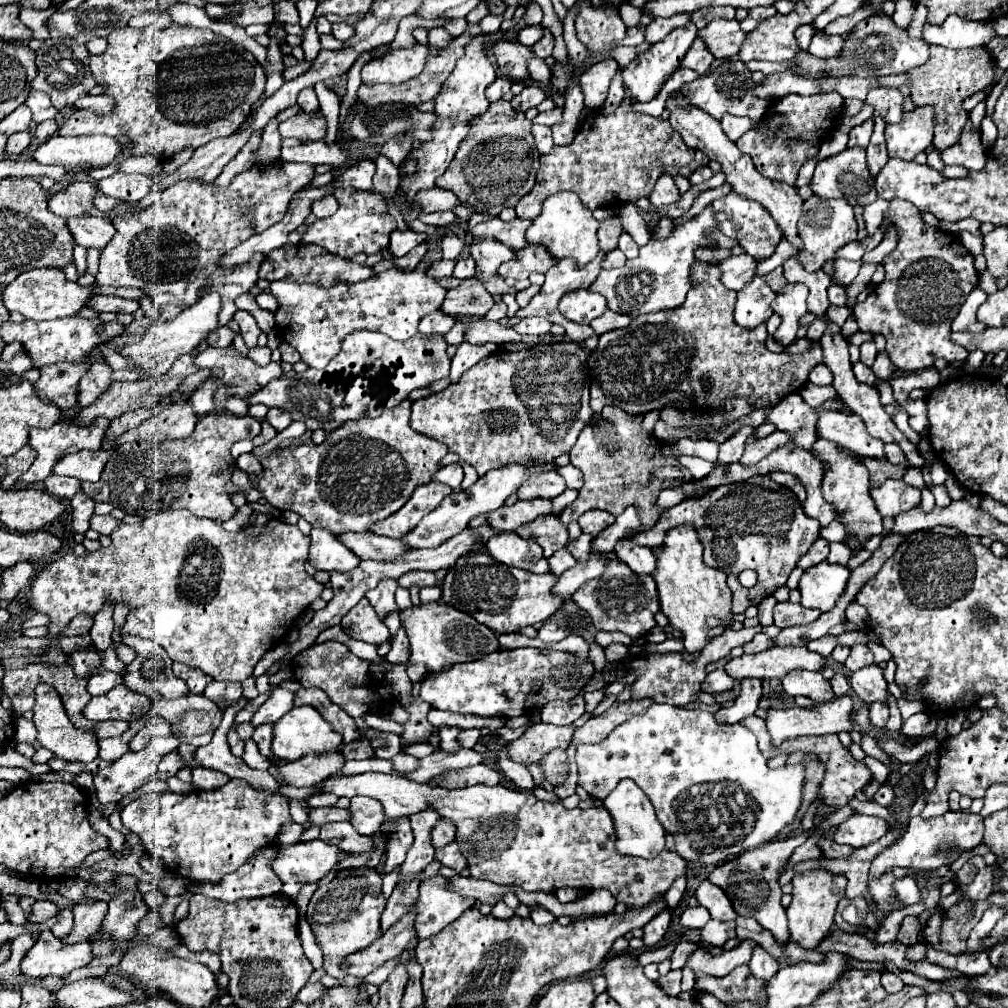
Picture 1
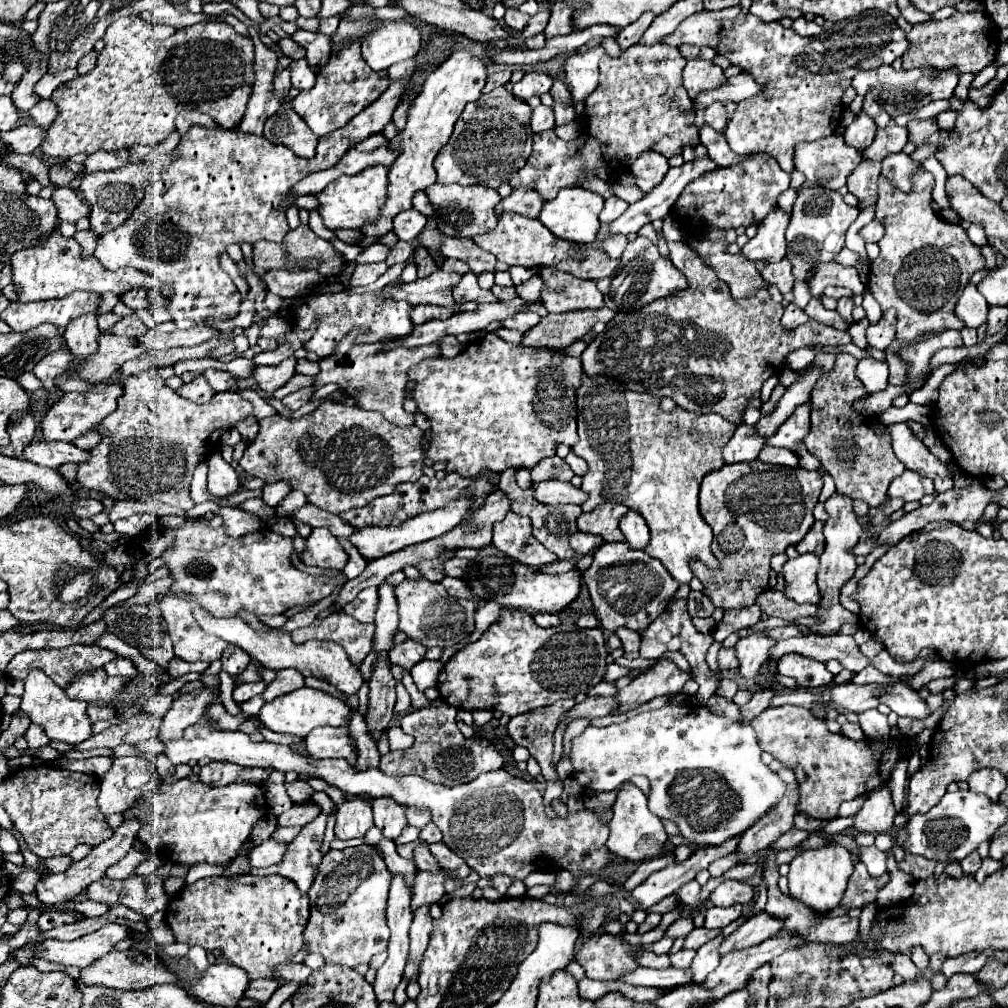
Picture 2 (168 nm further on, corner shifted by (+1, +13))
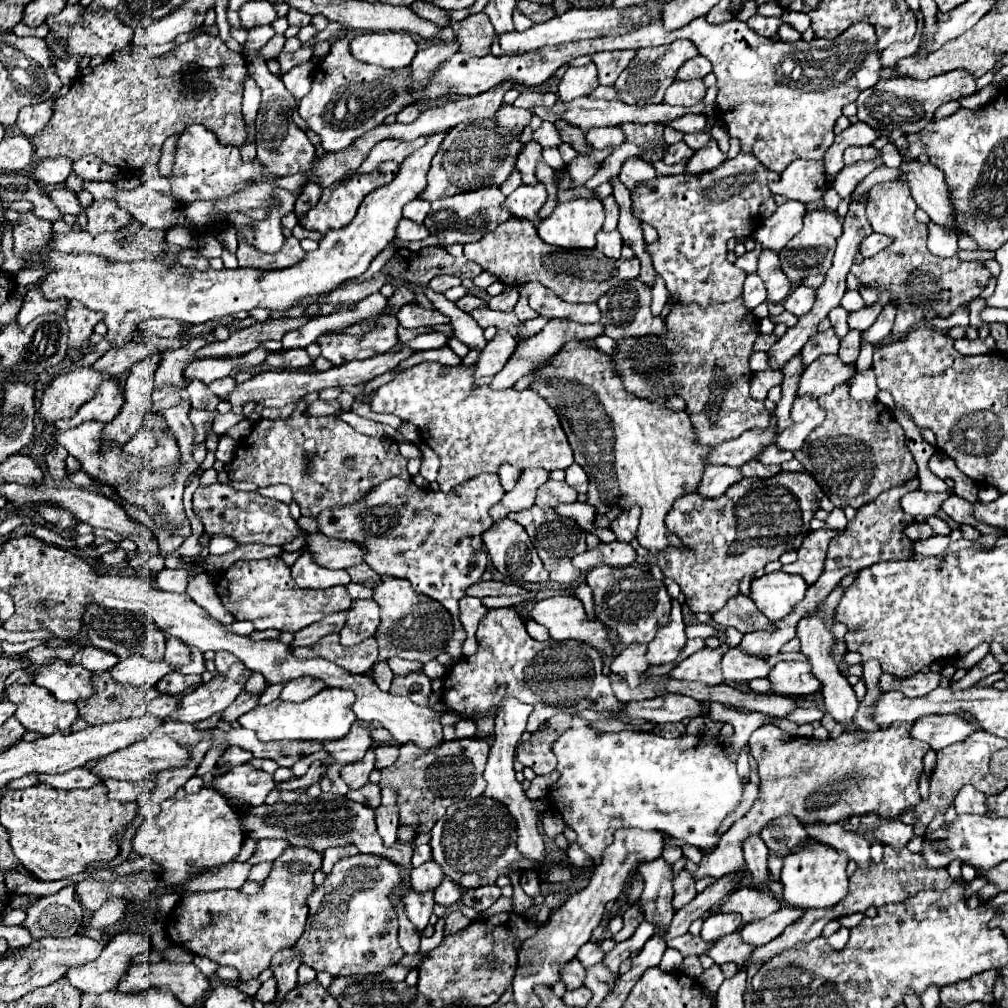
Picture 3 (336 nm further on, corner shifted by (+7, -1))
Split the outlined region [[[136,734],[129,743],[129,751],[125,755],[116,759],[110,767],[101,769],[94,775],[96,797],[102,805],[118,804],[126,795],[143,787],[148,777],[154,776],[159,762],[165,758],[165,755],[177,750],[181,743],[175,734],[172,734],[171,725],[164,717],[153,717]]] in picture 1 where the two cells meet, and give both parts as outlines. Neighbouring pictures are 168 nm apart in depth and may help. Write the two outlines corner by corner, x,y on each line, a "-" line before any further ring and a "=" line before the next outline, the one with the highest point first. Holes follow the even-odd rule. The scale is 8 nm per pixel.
153,717
139,730
129,743
129,750
137,752
146,747
152,739
172,735
171,725
164,717
=
175,734
156,737
141,751
134,752
129,750
120,759
116,759
110,767
96,772
94,775
94,788
96,790
96,797
99,799
98,801
102,805
106,805
106,803
118,804
126,795
133,793
135,789
143,787
148,777
154,776
159,762
165,758
165,755
177,750
180,743
181,741
179,741

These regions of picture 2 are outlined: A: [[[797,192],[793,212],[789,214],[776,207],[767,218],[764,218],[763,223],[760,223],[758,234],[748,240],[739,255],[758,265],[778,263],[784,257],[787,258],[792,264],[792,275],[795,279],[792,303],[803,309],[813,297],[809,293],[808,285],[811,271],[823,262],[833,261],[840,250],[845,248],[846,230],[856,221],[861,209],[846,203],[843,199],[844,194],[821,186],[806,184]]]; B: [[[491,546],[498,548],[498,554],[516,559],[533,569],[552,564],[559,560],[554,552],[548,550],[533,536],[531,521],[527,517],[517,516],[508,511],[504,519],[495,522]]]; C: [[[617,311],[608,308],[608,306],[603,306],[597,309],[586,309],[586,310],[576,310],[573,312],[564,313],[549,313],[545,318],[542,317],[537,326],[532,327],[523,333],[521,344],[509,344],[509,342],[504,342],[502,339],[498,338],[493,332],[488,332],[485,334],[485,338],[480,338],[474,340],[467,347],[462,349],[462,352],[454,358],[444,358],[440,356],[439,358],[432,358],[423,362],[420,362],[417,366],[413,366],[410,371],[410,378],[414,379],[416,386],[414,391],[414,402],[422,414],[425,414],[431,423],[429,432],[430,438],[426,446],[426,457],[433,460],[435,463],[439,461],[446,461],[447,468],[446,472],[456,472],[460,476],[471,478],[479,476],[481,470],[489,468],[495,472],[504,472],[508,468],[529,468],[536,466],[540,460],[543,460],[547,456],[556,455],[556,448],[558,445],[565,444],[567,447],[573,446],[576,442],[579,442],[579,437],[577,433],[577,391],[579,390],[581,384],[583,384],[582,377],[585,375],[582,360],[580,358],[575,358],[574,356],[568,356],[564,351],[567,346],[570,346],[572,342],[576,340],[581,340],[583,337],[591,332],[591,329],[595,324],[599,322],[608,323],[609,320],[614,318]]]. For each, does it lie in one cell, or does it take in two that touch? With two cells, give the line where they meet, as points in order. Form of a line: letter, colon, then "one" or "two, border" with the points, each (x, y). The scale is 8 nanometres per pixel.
A: two, border (790, 214), (789, 221), (784, 230), (785, 257)
B: one
C: two, border (522, 342), (526, 346), (535, 348), (545, 346), (552, 349), (563, 349)

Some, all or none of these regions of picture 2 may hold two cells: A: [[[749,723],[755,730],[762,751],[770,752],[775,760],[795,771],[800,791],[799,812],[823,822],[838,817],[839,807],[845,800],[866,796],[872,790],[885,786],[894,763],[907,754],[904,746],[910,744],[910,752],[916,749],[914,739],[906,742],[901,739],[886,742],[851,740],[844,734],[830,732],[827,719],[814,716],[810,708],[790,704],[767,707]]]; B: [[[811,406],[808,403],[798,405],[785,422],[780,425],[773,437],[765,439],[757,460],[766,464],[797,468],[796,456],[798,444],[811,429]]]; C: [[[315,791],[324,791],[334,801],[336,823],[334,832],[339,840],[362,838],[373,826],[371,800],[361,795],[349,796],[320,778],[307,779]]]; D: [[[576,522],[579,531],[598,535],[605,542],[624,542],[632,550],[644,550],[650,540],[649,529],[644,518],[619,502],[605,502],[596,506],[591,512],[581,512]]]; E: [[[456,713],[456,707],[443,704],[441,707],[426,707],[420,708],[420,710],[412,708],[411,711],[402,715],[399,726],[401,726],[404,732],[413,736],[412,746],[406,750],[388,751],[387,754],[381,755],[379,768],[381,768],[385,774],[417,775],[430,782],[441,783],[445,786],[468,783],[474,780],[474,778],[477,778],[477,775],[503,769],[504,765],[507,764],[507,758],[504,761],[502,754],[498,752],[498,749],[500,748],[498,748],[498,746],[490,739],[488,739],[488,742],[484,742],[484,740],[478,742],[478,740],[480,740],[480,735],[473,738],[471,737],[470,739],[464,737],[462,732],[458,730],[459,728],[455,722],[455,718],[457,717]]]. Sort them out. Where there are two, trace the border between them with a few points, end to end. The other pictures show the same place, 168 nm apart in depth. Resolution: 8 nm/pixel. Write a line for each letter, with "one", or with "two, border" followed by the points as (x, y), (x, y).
A: one
B: two, border (764, 444), (786, 447), (795, 453)
C: one
D: two, border (629, 510), (618, 522), (618, 528), (625, 542)
E: one

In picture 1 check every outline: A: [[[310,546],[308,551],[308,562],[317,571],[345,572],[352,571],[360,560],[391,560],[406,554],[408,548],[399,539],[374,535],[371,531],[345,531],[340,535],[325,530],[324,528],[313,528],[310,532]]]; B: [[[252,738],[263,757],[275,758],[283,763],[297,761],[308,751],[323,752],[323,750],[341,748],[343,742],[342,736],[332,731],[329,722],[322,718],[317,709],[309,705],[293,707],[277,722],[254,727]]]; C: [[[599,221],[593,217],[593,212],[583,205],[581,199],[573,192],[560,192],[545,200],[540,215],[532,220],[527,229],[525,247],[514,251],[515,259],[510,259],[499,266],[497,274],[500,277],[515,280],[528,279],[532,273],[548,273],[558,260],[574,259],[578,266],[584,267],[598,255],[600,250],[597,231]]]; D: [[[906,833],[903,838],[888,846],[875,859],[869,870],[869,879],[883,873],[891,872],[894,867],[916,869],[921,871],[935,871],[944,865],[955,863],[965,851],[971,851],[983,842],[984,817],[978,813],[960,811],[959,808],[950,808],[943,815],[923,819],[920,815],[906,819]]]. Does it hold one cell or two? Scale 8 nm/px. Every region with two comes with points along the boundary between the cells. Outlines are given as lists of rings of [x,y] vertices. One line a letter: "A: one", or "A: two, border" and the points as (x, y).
A: two, border (336, 535), (335, 537), (360, 559)
B: two, border (273, 723), (272, 739), (270, 742), (273, 757)
C: two, border (528, 243), (537, 242), (542, 244), (557, 260)
D: one

